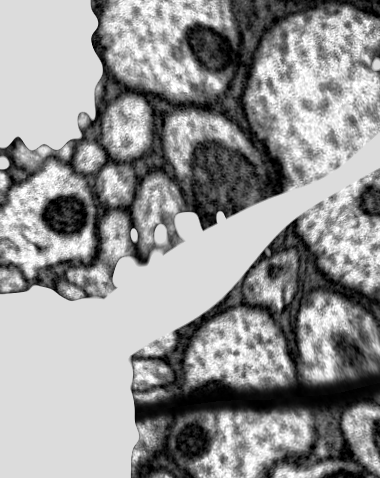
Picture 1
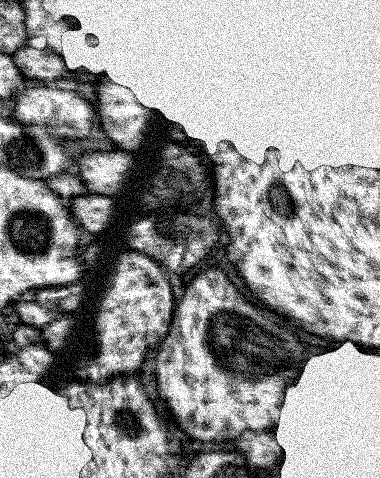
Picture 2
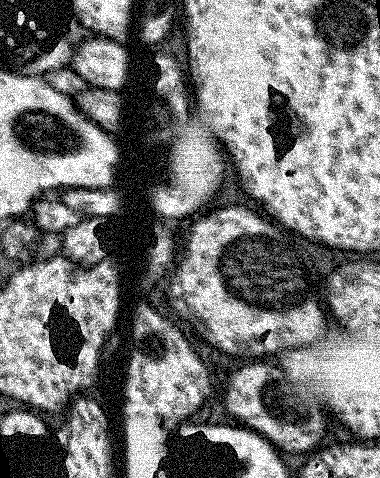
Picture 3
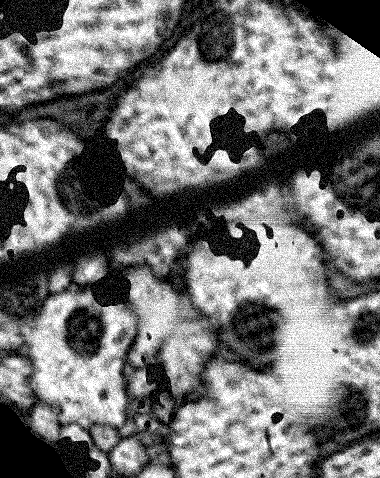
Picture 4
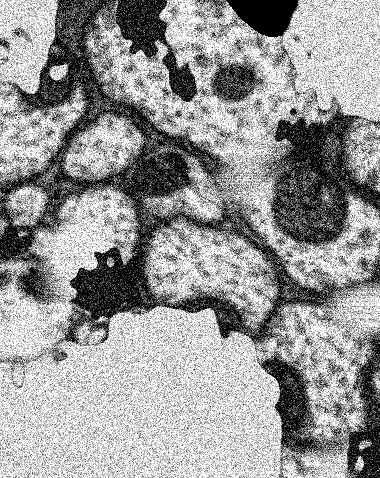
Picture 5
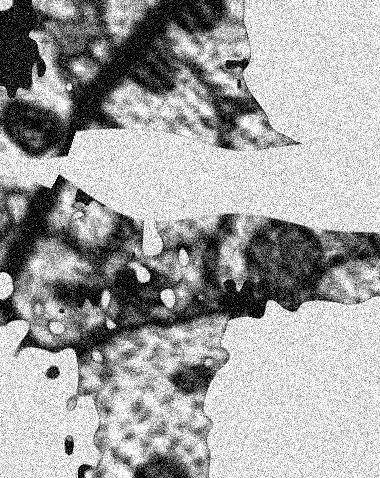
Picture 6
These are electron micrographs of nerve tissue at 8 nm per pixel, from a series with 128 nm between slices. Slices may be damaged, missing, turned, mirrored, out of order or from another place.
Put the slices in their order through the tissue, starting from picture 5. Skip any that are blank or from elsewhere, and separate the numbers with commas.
5, 6, 3, 4, 2, 1

